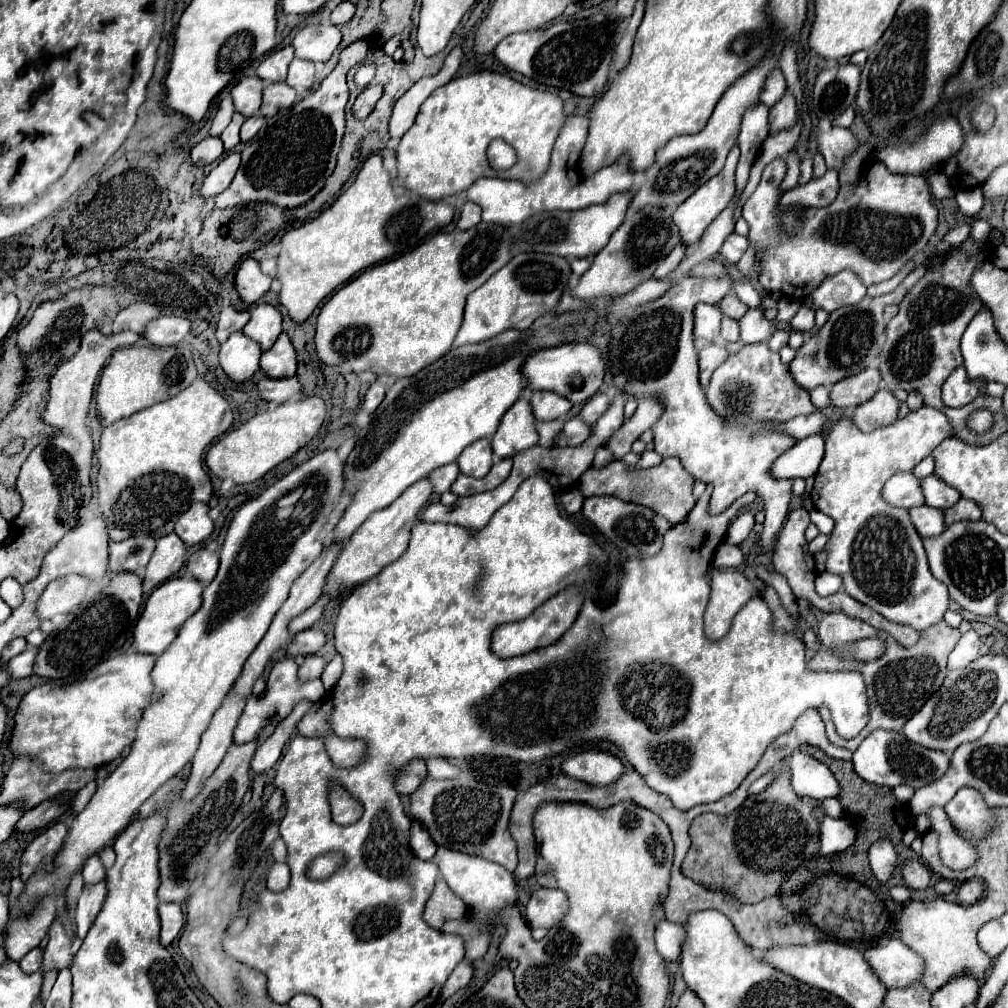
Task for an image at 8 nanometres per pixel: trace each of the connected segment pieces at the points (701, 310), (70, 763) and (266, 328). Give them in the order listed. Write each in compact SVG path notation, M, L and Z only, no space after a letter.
M696 305L694 311L694 337L702 343L714 343L720 337L722 311L718 305Z
M120 653L112 659L98 663L92 669L92 675L82 681L60 687L50 685L50 681L36 685L22 697L18 711L14 715L10 751L20 757L30 757L40 771L54 775L66 769L88 769L88 767L96 769L104 763L110 763L126 747L130 747L130 743L136 737L136 727L154 691L150 677L152 667L154 667L154 657L142 657L142 653Z
M258 303L252 309L252 317L246 323L244 333L256 343L260 343L262 351L270 349L270 345L274 345L274 341L282 333L282 315L276 307L268 303Z

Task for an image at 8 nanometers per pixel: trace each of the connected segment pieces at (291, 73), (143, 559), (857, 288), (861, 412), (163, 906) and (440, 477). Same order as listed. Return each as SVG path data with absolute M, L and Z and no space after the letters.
M294 59L294 61L290 63L286 83L288 83L290 87L294 87L298 93L310 91L312 85L314 85L314 63L302 61L302 59Z
M130 537L110 543L110 569L114 573L132 571L142 575L154 553L154 547L154 537Z
M840 271L832 277L826 277L806 299L804 305L818 311L824 309L828 313L846 307L856 305L866 297L866 287L860 281L860 277L852 271Z
M880 389L870 401L862 403L854 411L854 423L862 431L874 431L886 425L892 425L898 419L900 401L886 389Z
M160 903L158 905L158 913L162 919L162 933L160 933L160 941L164 947L168 947L174 937L178 935L178 931L184 925L184 915L178 903Z
M450 463L450 465L444 465L442 469L436 469L434 473L430 473L430 481L434 481L434 491L436 493L444 493L450 489L450 485L454 483L454 479L458 477L458 465L456 463Z

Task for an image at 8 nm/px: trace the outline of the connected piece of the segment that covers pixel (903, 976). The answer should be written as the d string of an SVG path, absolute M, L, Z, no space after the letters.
M882 937L876 947L864 951L870 967L890 989L902 989L924 977L924 959L900 939Z

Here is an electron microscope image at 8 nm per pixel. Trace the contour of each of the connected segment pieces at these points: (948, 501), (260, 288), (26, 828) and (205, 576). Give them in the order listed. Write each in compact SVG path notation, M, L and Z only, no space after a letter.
M936 475L922 479L922 491L924 491L924 497L926 497L926 505L940 507L940 509L952 507L962 497L954 487L950 487L942 479L938 479Z
M246 257L236 273L236 289L244 303L256 303L268 289L270 289L272 277L262 273L260 263L252 257Z
M54 799L44 801L42 805L36 805L34 809L26 811L20 817L20 821L16 823L14 831L16 833L30 833L30 831L36 831L36 829L44 829L44 827L48 827L48 823L58 819L64 811L68 811L68 803L60 805Z
M198 549L198 551L194 551L190 555L190 559L186 563L186 569L202 585L208 585L216 577L216 571L218 571L218 555L216 553L210 553L206 549Z

